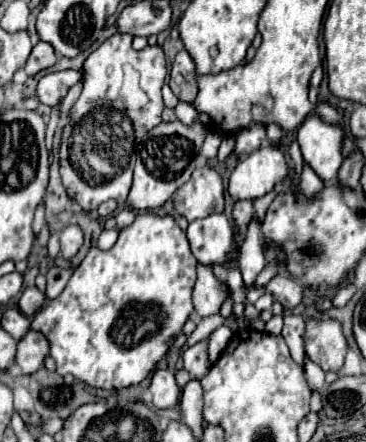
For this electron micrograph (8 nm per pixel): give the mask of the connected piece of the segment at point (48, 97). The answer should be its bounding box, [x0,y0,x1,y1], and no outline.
[37,71,81,105]

